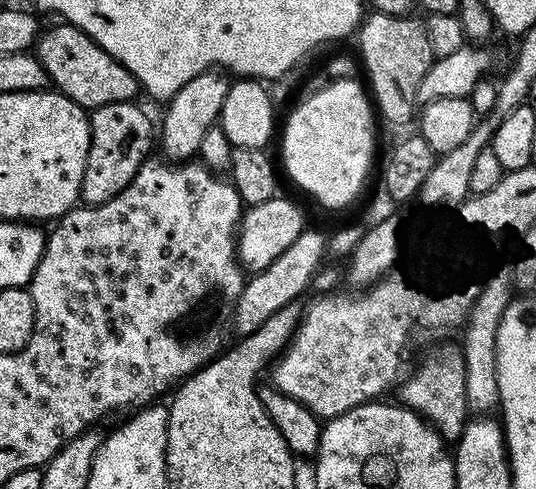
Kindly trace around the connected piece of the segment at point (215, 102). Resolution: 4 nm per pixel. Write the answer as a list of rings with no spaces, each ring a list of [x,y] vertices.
[[[209,71],[194,75],[190,83],[182,87],[166,103],[164,122],[158,125],[158,145],[164,148],[163,156],[172,163],[184,163],[195,158],[202,147],[206,131],[210,131],[220,120],[222,103],[226,103],[226,91],[230,81],[223,72]]]

